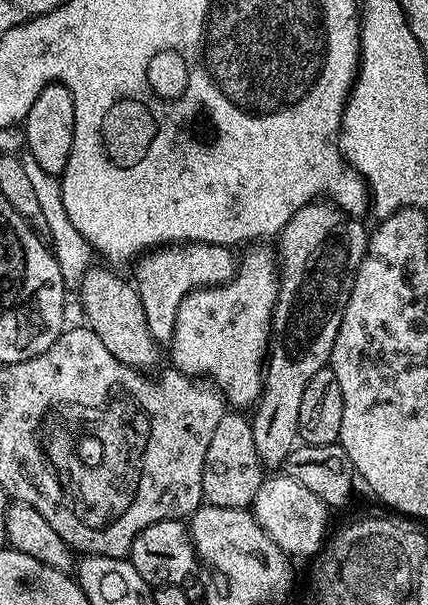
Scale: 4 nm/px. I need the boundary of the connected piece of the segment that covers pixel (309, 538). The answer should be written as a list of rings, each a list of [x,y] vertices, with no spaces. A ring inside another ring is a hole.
[[[283,475],[269,476],[260,484],[258,495],[252,500],[250,512],[256,517],[258,524],[268,532],[270,539],[274,539],[274,543],[278,543],[281,551],[292,559],[315,558],[324,548],[330,533],[329,506],[325,505],[322,499],[318,499],[314,491]]]

